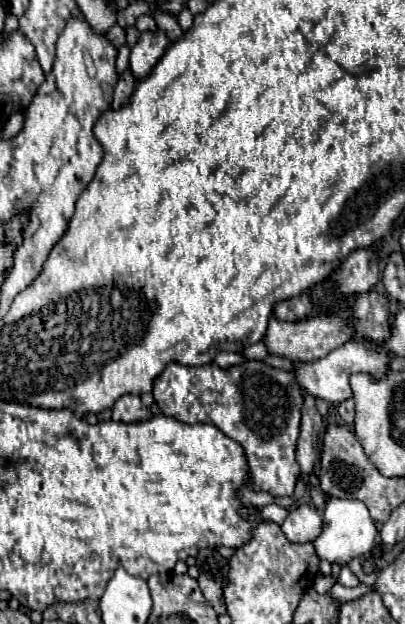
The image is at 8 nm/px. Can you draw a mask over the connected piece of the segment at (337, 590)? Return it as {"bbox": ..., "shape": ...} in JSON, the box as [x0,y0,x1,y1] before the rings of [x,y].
{"bbox":[330,583,374,603],"shape":[[[334,583],[334,587],[332,587],[330,593],[342,603],[342,601],[358,599],[358,597],[362,597],[364,593],[370,593],[370,591],[374,591],[374,587],[372,587],[372,585],[366,585],[366,583],[360,583],[360,585],[354,587],[354,589],[348,589],[348,587],[342,587],[340,583]]]}

